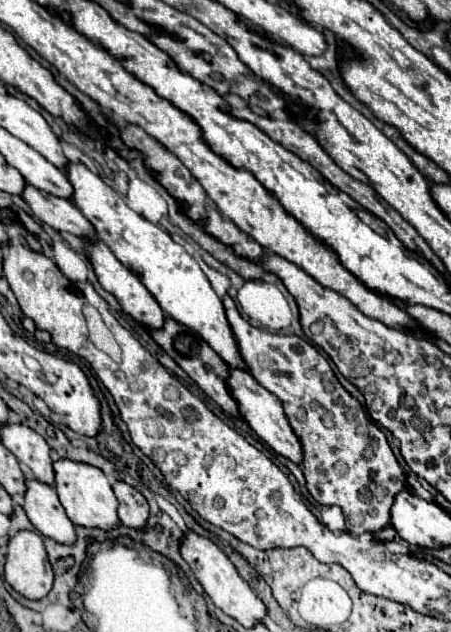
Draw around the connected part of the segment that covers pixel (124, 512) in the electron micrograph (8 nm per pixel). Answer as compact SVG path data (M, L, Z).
M116 480L112 484L112 490L118 500L118 518L122 524L130 528L144 528L144 522L148 520L148 502L146 498L132 488L130 484Z

